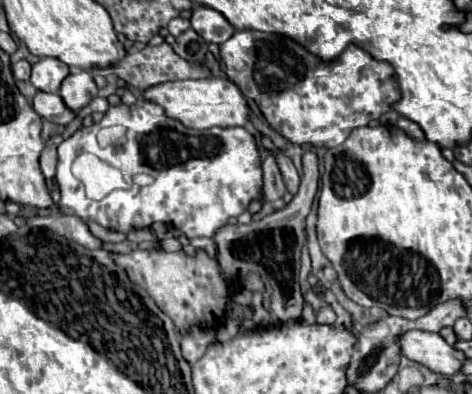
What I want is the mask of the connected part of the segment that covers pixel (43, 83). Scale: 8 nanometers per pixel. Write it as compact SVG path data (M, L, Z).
M43 57L39 59L33 69L31 69L31 83L39 89L39 91L47 91L47 93L59 93L61 81L69 75L69 67L53 57Z

